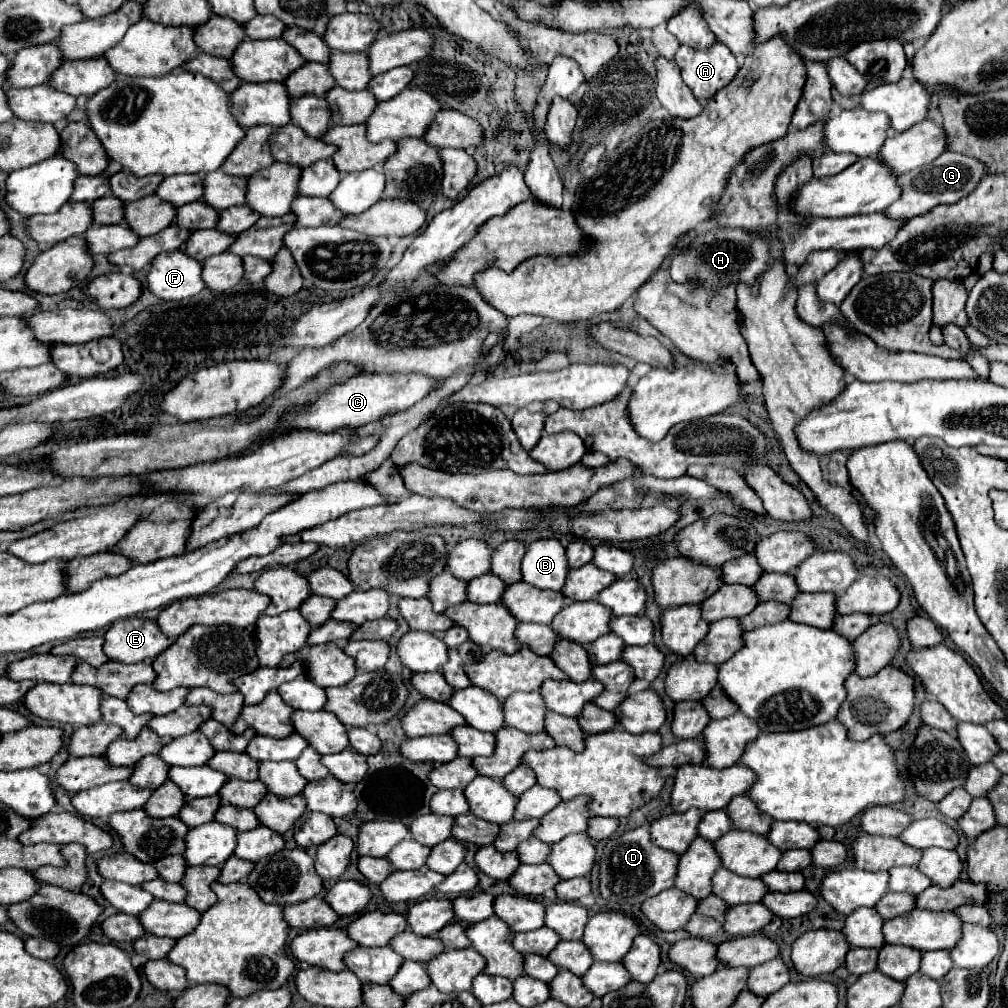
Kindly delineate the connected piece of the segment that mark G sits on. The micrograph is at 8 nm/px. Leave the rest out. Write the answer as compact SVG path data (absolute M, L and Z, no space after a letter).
M948 151L948 153L940 155L938 159L934 159L932 163L928 163L928 167L920 167L920 169L900 175L898 187L902 189L902 195L896 203L886 207L884 215L888 215L890 219L912 219L916 215L924 215L926 211L930 211L936 205L956 203L962 197L966 197L982 181L984 175L986 175L984 165L980 161Z

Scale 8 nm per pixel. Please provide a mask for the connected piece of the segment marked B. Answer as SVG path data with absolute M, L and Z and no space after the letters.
M538 539L528 545L522 561L522 579L540 589L560 591L568 575L566 547L558 539Z

